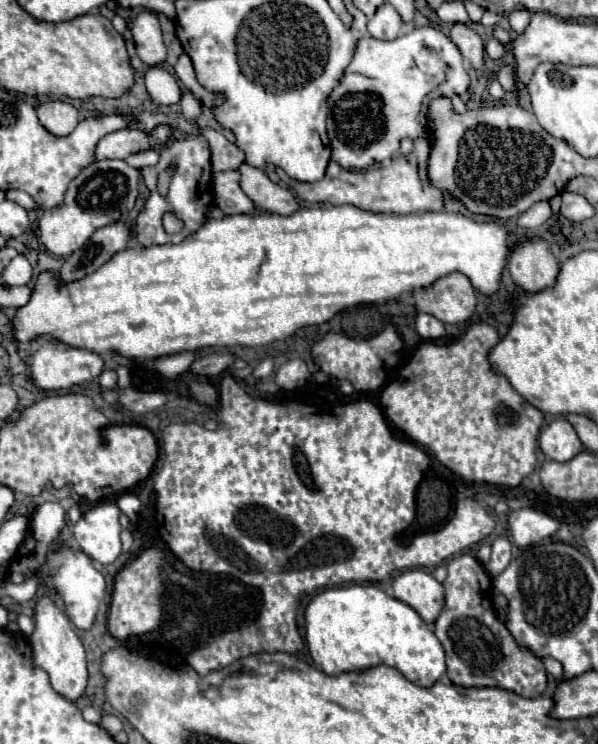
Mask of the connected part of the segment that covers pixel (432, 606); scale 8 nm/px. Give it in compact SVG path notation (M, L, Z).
M407 570L392 580L393 595L409 604L427 624L433 624L443 610L443 586L425 570Z

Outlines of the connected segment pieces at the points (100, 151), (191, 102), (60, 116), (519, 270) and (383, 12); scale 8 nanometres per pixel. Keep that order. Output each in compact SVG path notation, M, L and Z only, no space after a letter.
M159 126L153 130L151 136L147 136L145 132L139 130L119 130L119 132L111 132L107 136L103 136L103 140L99 140L99 144L95 146L95 162L99 160L107 160L107 158L127 158L135 152L141 150L149 150L151 146L159 144L163 146L169 140L171 128L167 126Z
M185 92L185 96L181 98L181 110L183 110L183 116L193 124L197 124L197 108L201 108L201 104L189 92Z
M61 100L43 102L37 108L37 116L39 116L39 124L47 128L53 136L59 136L59 138L69 136L79 122L77 110L71 104L61 102Z
M531 238L521 242L507 264L515 286L523 294L535 294L551 288L557 280L559 266L551 252L551 244L545 238Z
M387 2L377 8L375 16L367 24L369 34L379 40L395 40L401 34L401 28L403 28L403 20L399 12L395 12L395 8L391 8L391 4Z

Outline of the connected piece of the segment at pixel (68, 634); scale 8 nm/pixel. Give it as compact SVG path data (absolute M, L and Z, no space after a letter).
M41 596L35 604L35 630L29 636L29 644L33 648L33 664L47 672L49 684L55 692L63 694L69 700L77 700L87 686L87 662L85 648L75 634L71 620L65 616L63 608L49 596Z

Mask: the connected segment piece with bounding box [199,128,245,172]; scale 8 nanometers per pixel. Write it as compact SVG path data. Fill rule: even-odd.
M199 128L199 132L201 132L201 136L207 138L207 142L211 146L213 172L233 170L245 162L243 150L239 146L235 146L233 142L229 142L221 132L217 132L213 128Z

